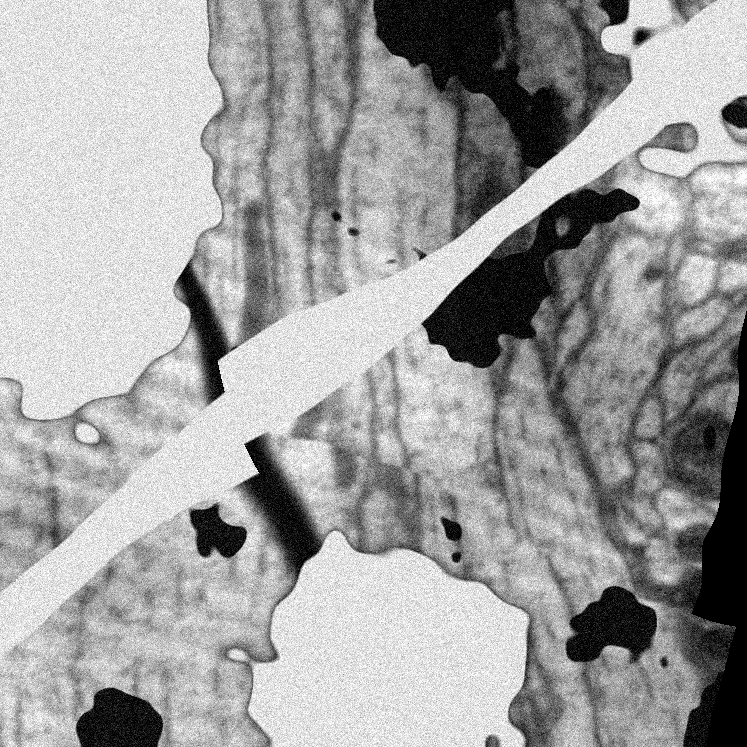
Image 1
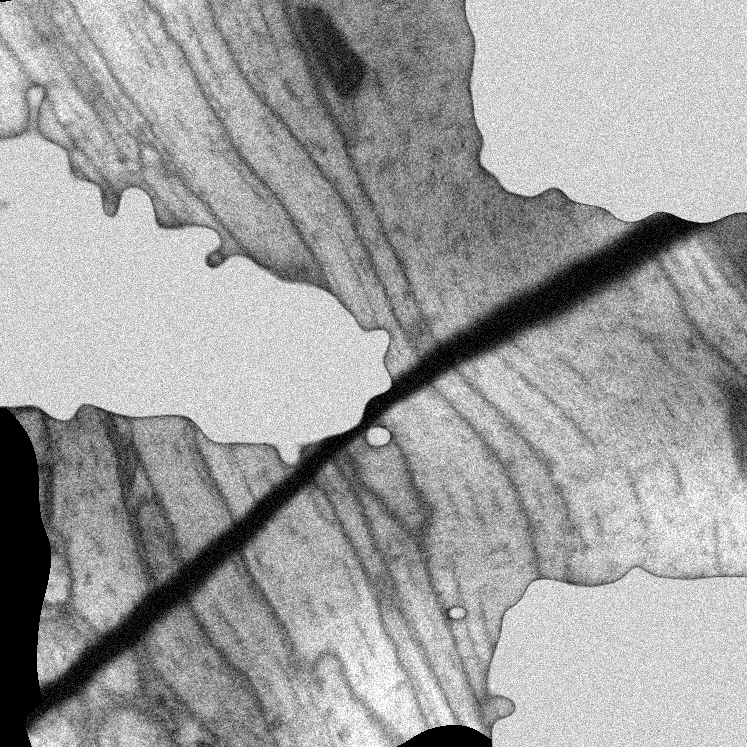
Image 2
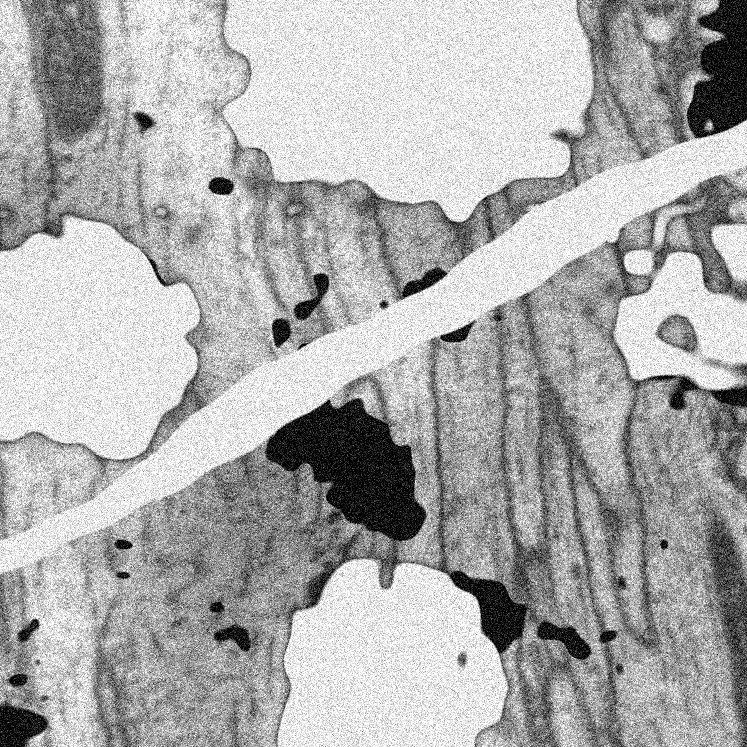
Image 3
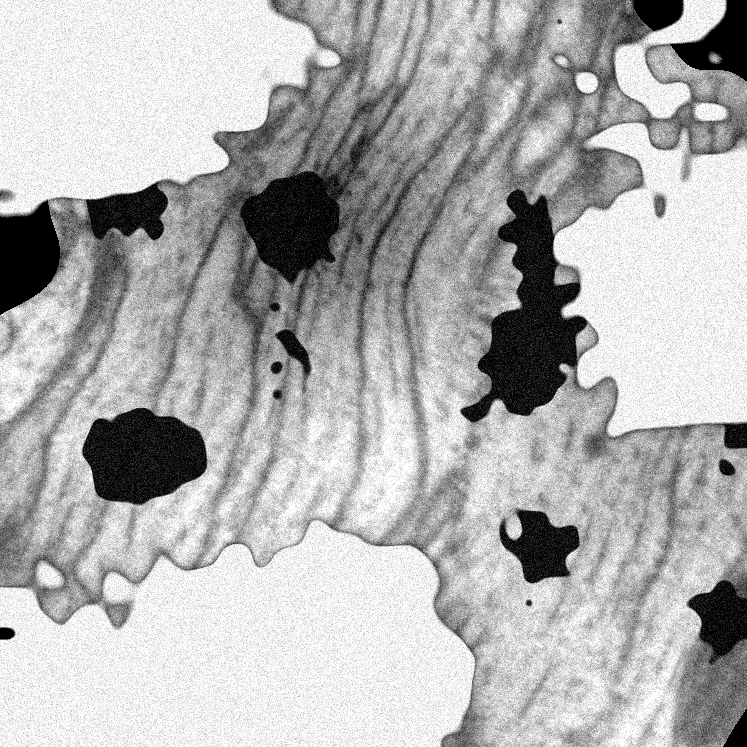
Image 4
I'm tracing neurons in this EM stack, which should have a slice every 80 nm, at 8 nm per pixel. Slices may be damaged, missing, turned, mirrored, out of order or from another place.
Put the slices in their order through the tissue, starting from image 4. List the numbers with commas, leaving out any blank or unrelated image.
4, 3, 2, 1

